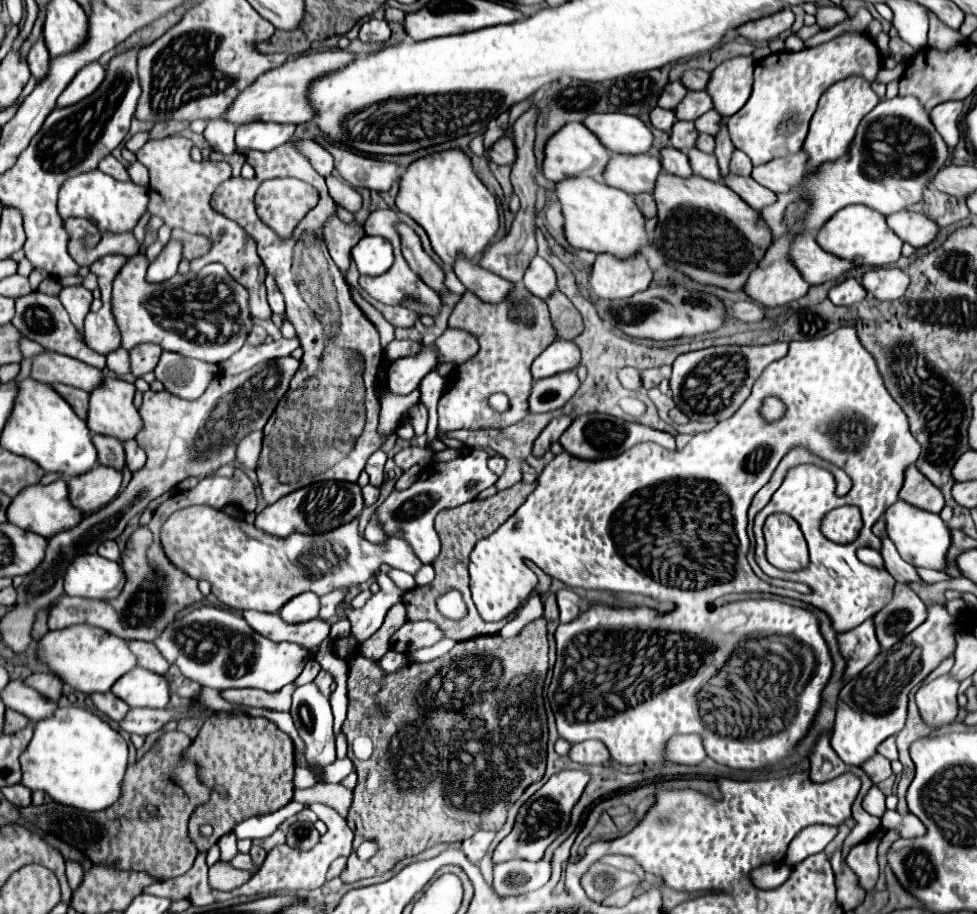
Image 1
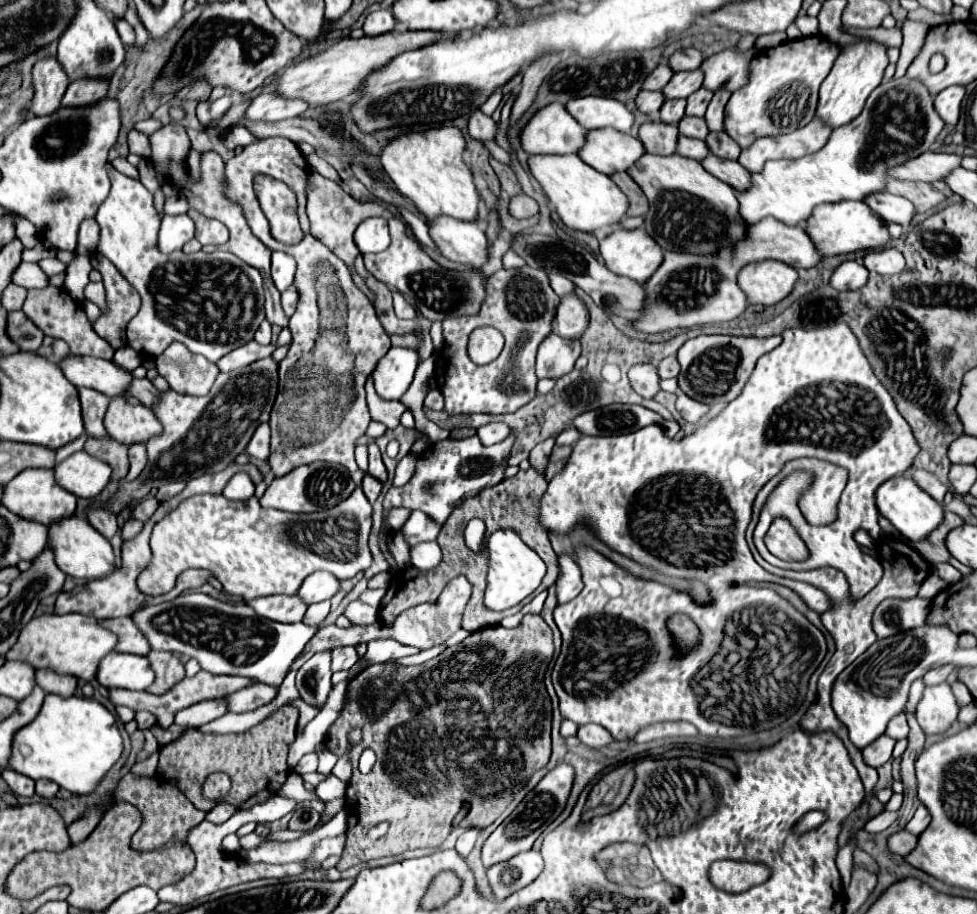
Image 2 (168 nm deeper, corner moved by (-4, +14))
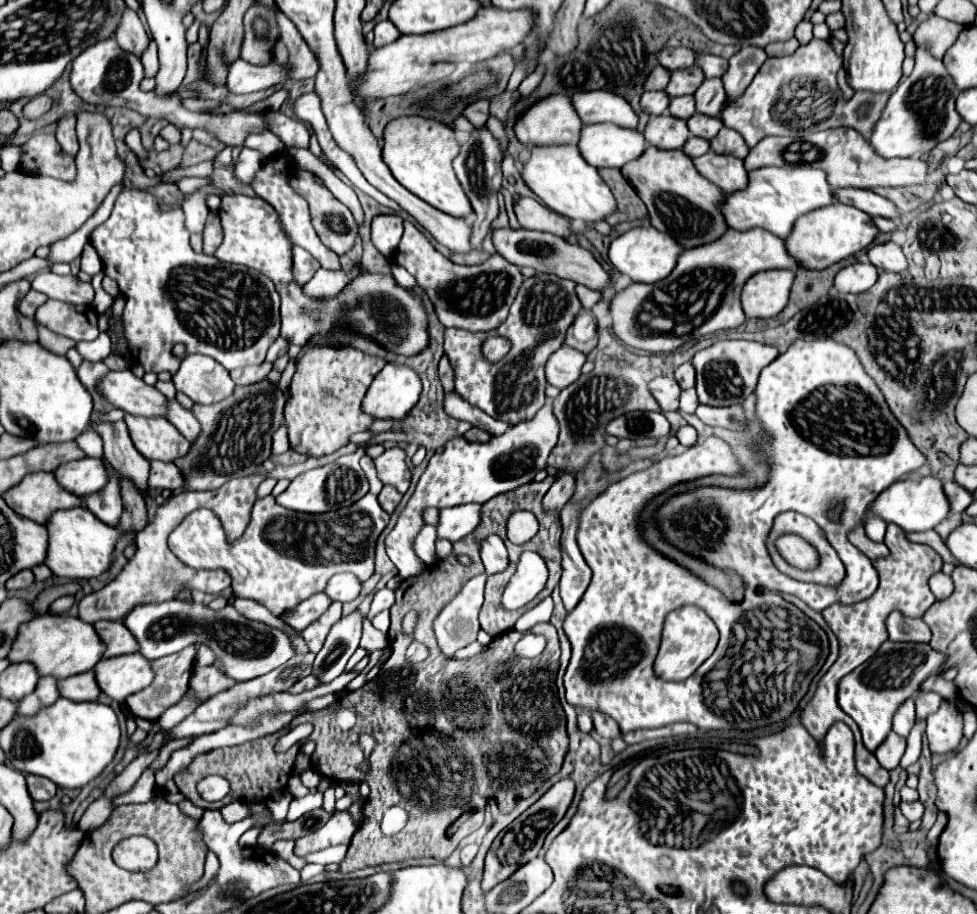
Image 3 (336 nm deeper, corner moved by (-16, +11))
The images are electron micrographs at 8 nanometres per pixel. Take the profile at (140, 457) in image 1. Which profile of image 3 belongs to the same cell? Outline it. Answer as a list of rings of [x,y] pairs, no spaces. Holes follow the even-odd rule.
[[[156,460],[152,462],[150,488],[168,488],[168,490],[184,488],[184,476],[176,464]]]

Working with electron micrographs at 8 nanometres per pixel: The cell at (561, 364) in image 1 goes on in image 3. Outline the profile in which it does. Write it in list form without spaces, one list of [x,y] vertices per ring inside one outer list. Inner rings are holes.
[[[564,344],[546,362],[548,384],[564,390],[566,386],[570,386],[580,376],[580,370],[582,370],[584,362],[586,362],[586,356],[582,352],[576,352],[574,348],[568,348]]]

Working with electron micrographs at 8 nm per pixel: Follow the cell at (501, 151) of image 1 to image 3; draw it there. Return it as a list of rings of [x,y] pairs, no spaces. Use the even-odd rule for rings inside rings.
[[[476,100],[476,102],[472,102],[472,104],[468,104],[464,110],[462,110],[462,114],[474,124],[474,126],[484,126],[486,124],[486,120],[488,120],[488,116],[490,116],[490,112],[488,112],[488,100]]]

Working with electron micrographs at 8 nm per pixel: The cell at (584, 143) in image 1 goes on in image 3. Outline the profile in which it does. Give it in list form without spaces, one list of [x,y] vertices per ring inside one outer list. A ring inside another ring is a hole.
[[[552,94],[532,104],[514,124],[516,138],[526,146],[548,146],[548,144],[576,144],[580,138],[582,120],[570,104],[570,98],[564,94]]]

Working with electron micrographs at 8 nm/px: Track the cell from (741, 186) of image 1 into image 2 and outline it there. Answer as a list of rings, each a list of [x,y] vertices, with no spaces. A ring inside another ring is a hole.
[[[708,155],[702,161],[702,167],[708,169],[708,173],[712,173],[714,177],[726,181],[728,185],[734,185],[736,191],[744,191],[744,189],[752,187],[750,171],[746,167],[742,167],[738,161],[730,161],[730,159],[720,159],[716,155]]]

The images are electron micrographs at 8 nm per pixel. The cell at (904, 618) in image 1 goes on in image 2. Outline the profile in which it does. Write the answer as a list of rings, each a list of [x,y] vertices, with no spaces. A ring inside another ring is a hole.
[[[912,597],[912,599],[886,599],[882,601],[874,611],[874,631],[878,639],[896,635],[900,631],[914,629],[916,625],[922,625],[932,609],[930,599]]]

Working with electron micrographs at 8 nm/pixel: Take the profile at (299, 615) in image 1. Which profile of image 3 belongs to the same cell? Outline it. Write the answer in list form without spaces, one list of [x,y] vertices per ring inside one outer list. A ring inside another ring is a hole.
[[[336,574],[326,586],[326,594],[338,602],[352,602],[358,598],[362,582],[352,574]]]

